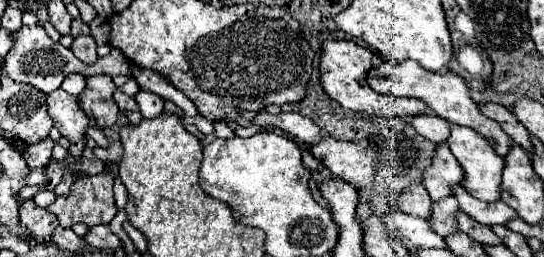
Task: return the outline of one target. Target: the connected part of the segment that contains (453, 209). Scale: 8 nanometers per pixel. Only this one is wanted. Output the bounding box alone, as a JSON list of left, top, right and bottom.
[429,197,457,237]

